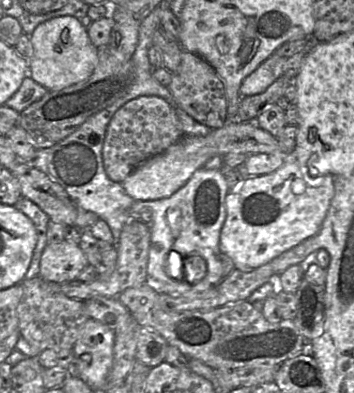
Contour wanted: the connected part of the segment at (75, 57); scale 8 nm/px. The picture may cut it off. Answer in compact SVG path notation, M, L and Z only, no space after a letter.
M59 16L40 23L30 35L33 55L27 76L48 91L62 90L87 80L98 62L98 48L91 42L87 28L74 16Z

